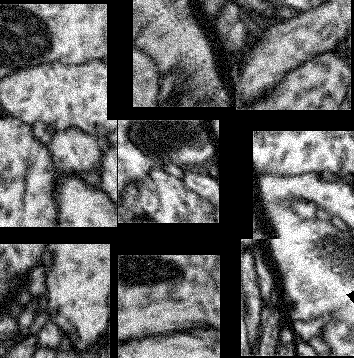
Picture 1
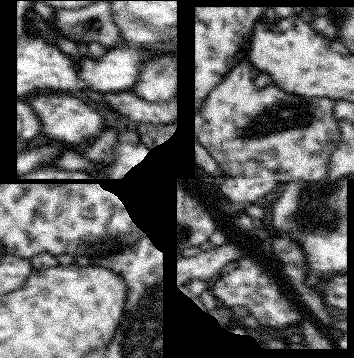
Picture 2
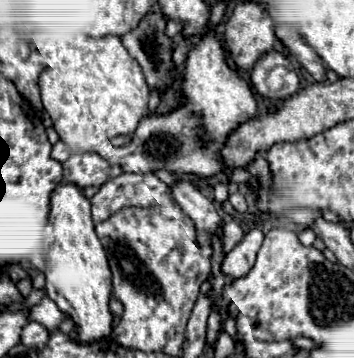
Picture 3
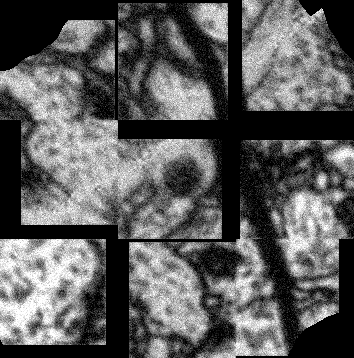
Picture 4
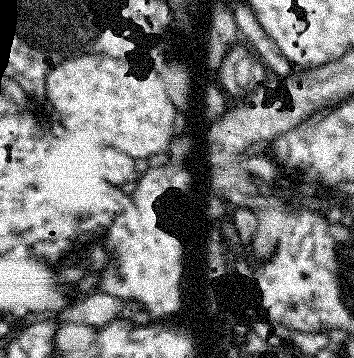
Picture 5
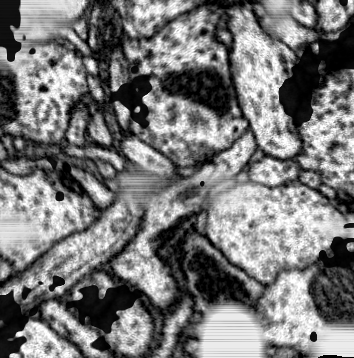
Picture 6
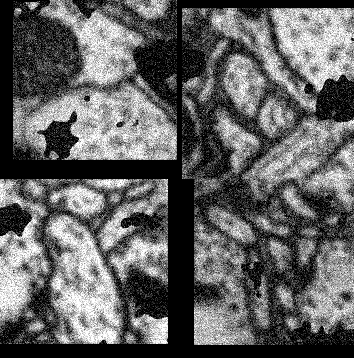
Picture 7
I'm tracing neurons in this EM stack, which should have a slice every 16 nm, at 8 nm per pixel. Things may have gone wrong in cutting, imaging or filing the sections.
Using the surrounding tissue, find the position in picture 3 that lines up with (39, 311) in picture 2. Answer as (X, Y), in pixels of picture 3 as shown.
(91, 94)

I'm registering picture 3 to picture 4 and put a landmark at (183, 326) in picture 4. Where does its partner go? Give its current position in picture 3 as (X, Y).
(82, 313)

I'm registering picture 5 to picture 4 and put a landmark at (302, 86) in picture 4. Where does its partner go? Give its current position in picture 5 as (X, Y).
(345, 154)

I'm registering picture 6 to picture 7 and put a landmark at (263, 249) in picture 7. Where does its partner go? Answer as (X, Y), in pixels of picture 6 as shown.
(116, 134)

